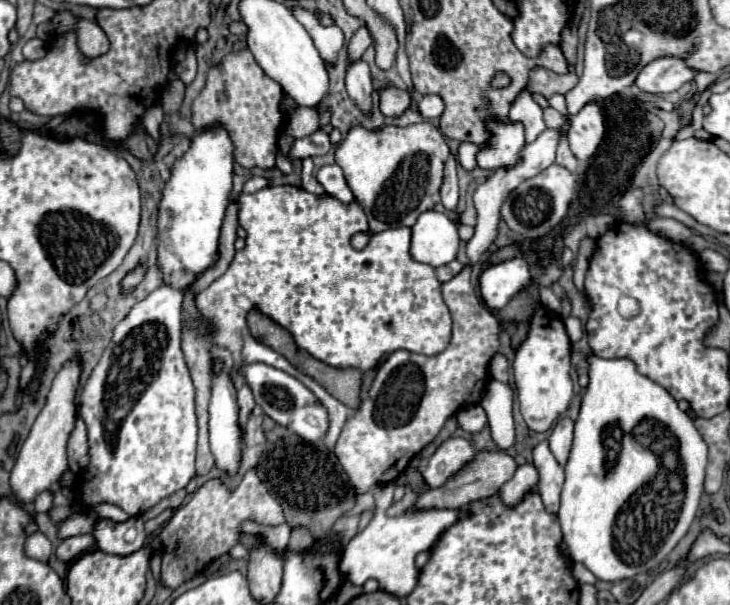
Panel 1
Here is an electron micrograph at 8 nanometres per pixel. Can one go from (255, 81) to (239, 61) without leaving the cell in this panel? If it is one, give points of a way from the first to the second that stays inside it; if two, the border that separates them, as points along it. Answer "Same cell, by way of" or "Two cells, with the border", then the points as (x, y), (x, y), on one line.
Same cell, by way of (243, 73)

